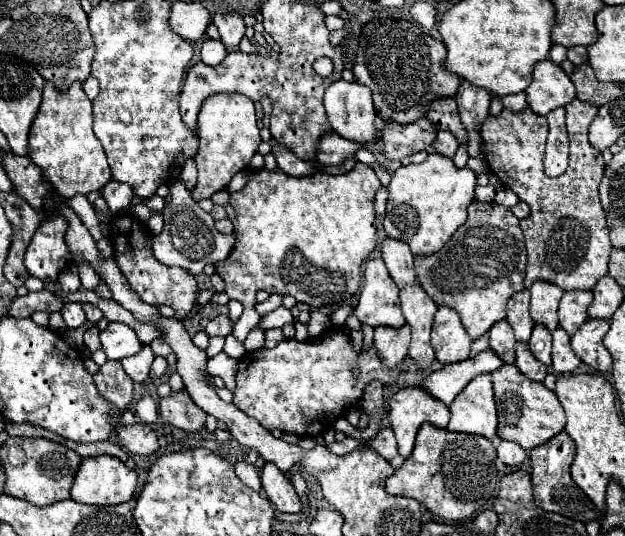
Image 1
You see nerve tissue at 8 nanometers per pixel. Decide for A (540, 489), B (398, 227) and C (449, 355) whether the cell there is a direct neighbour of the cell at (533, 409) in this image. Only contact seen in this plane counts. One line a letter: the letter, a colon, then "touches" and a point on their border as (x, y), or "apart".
A: touches (545, 441)
B: apart
C: apart

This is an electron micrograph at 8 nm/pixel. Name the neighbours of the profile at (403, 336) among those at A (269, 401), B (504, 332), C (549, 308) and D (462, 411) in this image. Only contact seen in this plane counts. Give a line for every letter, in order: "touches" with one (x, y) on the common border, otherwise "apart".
A: touches (382, 360)
B: apart
C: apart
D: apart

